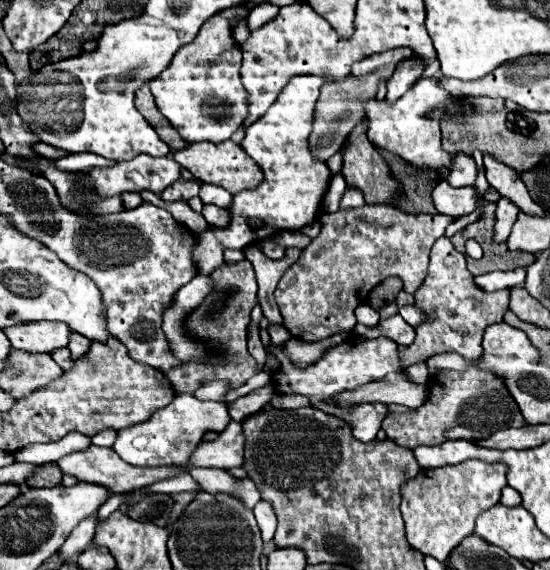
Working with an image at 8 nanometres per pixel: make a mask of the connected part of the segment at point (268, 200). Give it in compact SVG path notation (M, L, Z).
M295 76L265 116L247 128L241 146L261 166L265 180L255 190L245 190L233 196L229 228L221 230L209 226L207 232L197 236L199 242L193 250L193 260L199 274L211 274L219 268L223 264L225 248L241 250L247 244L257 244L281 230L297 230L311 224L313 218L317 220L315 214L321 208L321 198L331 178L327 164L315 158L309 150L309 134L321 84L325 84L325 80L319 76Z

